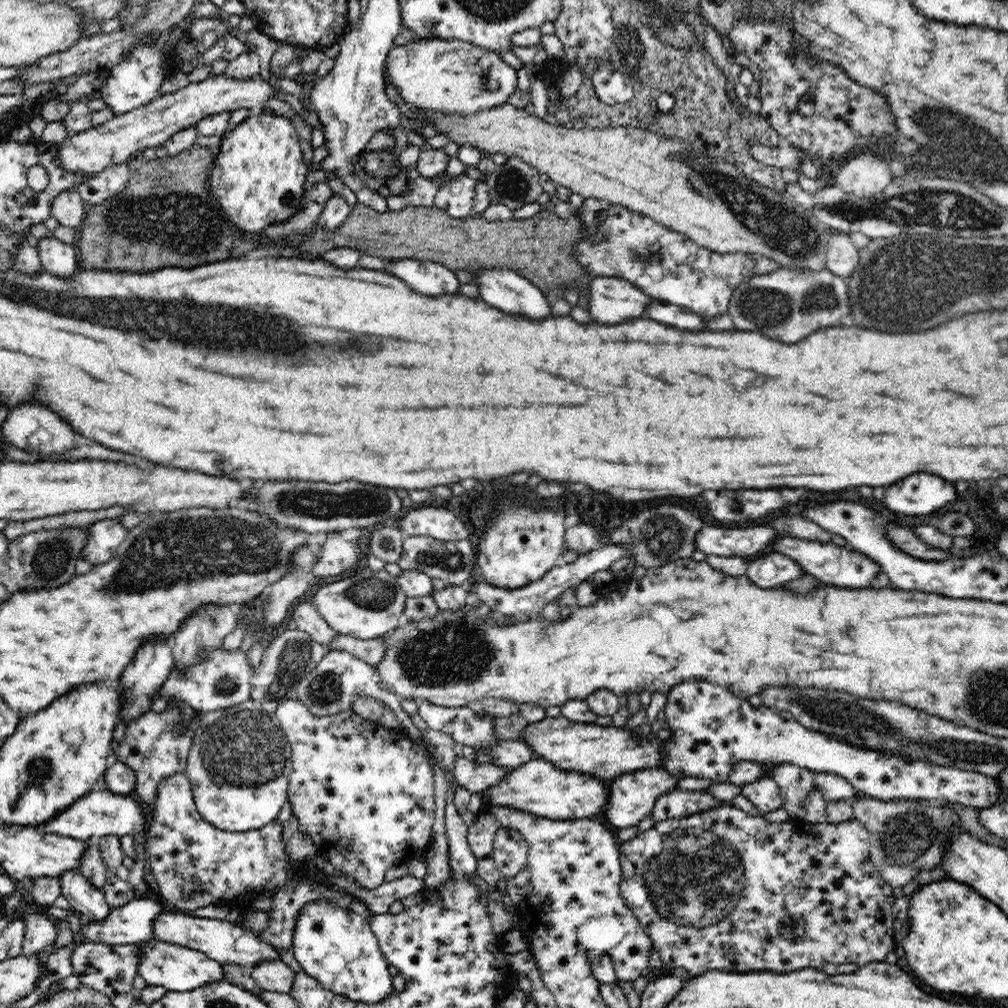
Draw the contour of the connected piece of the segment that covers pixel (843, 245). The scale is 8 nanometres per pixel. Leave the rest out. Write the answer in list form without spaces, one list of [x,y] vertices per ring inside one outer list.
[[[834,232],[827,242],[826,268],[840,278],[848,279],[859,261],[859,249],[847,233]]]

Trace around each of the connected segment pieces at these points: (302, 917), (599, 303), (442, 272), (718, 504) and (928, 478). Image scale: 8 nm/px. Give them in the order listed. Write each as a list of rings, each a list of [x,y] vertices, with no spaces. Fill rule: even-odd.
[[[326,899],[315,901],[306,904],[297,915],[291,948],[294,958],[308,976],[336,995],[348,997],[355,1003],[381,1001],[394,988],[388,971],[390,964],[382,954],[371,923],[364,915],[339,908]]]
[[[594,277],[590,281],[590,296],[587,299],[588,312],[592,320],[598,320],[602,324],[618,324],[618,322],[645,316],[648,303],[657,301],[650,299],[631,282],[616,277]]]
[[[430,259],[390,260],[385,270],[404,280],[416,292],[433,298],[442,294],[456,294],[462,285],[451,269]]]
[[[728,490],[720,492],[707,507],[717,521],[744,523],[786,508],[790,503],[774,490]]]
[[[912,474],[900,482],[888,486],[883,501],[892,512],[906,516],[922,516],[937,511],[956,500],[956,488],[952,482],[934,474]]]

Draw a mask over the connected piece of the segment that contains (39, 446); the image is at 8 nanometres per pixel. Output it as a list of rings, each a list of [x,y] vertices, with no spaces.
[[[14,406],[4,419],[1,428],[3,442],[7,442],[7,444],[18,448],[18,450],[37,452],[41,456],[64,454],[64,452],[68,452],[68,450],[72,450],[76,446],[74,444],[76,434],[72,432],[72,428],[66,422],[62,422],[46,406]]]

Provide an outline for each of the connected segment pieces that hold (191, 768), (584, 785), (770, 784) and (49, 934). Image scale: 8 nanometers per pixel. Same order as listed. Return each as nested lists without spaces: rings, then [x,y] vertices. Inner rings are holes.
[[[250,698],[237,706],[202,714],[192,738],[185,774],[192,785],[195,805],[206,822],[221,831],[238,832],[274,821],[287,800],[291,773],[291,746],[279,726],[279,718],[262,709],[260,703]]]
[[[544,759],[530,760],[518,766],[500,783],[489,786],[480,793],[484,804],[509,806],[554,820],[601,819],[609,799],[606,780],[558,769]]]
[[[761,777],[741,786],[741,794],[754,803],[760,813],[782,808],[780,787],[772,777]]]
[[[30,914],[24,919],[23,954],[36,956],[56,938],[58,927],[47,915]]]

